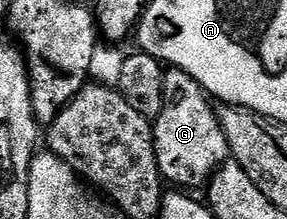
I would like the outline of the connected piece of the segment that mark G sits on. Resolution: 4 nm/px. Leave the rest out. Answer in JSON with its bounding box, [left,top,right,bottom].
[152,67,230,190]

